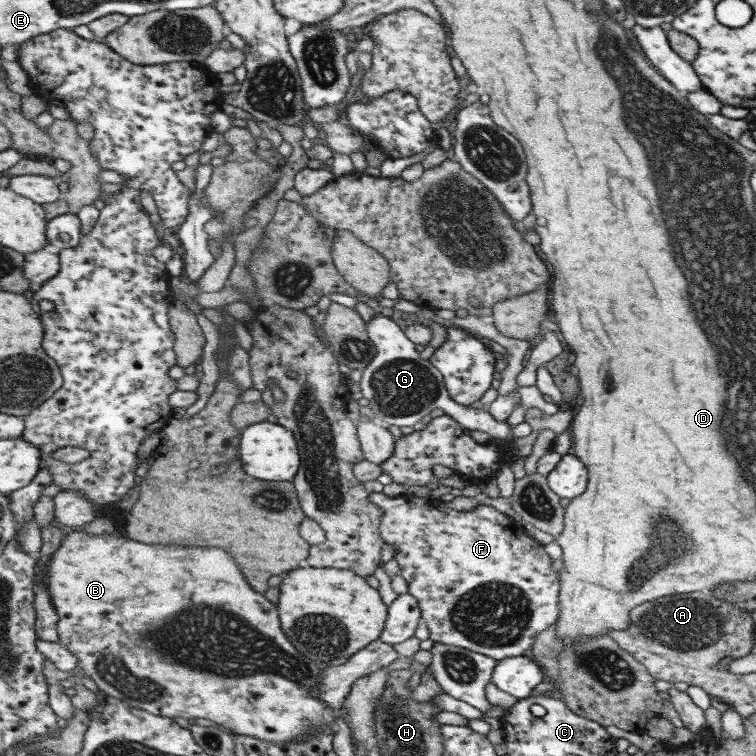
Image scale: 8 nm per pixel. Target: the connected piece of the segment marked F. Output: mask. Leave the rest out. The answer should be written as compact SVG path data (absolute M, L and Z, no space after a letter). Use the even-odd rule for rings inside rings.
M371 492L370 498L383 510L381 537L397 548L395 560L401 566L400 575L408 583L408 592L417 597L421 605L429 639L433 642L465 647L500 661L528 654L537 637L559 622L560 571L553 568L554 560L545 552L545 545L528 536L519 519L512 520L487 505L459 511L430 497L389 497L382 492Z

